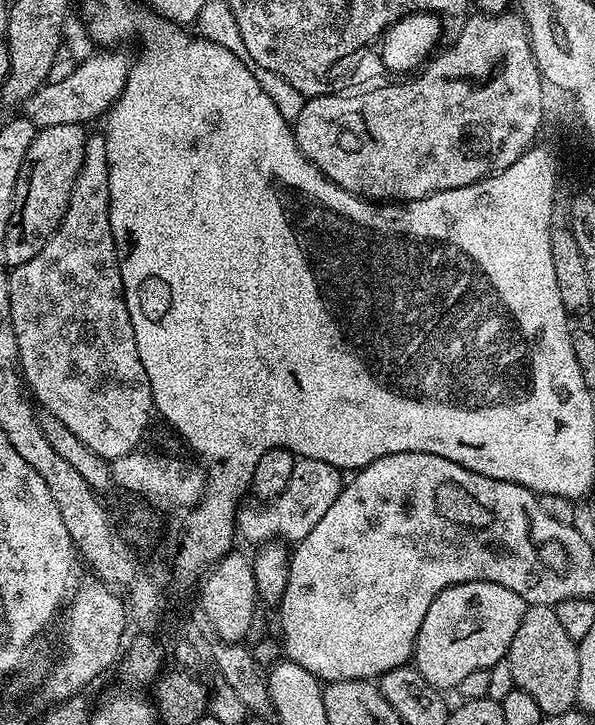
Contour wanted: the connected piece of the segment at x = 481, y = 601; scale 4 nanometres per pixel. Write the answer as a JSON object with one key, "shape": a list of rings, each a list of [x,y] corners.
{"shape":[[[466,582],[452,584],[426,610],[426,618],[422,618],[422,626],[418,630],[414,667],[430,682],[430,686],[441,690],[459,689],[462,678],[466,674],[474,674],[474,670],[490,669],[508,655],[510,642],[514,642],[514,634],[522,622],[522,614],[526,614],[527,602],[514,590],[506,586],[498,586],[494,582]]]}

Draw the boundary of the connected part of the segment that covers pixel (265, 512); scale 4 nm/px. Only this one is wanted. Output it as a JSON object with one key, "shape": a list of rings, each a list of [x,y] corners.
{"shape":[[[314,458],[297,459],[286,490],[273,500],[257,503],[257,508],[241,507],[236,513],[236,531],[239,539],[249,540],[252,546],[269,542],[298,542],[318,526],[322,514],[334,506],[342,487],[341,469],[330,466],[330,462],[318,462]]]}

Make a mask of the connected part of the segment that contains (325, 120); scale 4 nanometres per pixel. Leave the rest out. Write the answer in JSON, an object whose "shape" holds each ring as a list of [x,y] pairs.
{"shape":[[[514,12],[469,15],[456,41],[441,56],[433,55],[423,65],[418,86],[424,90],[424,98],[420,98],[418,116],[410,118],[410,122],[398,122],[398,138],[394,140],[390,134],[382,134],[380,140],[368,136],[358,116],[336,116],[336,94],[307,97],[302,114],[294,121],[296,141],[304,157],[316,164],[328,180],[342,186],[342,190],[373,202],[421,200],[436,192],[477,184],[490,173],[511,166],[537,139],[543,100],[528,25],[523,15],[515,16]]]}

